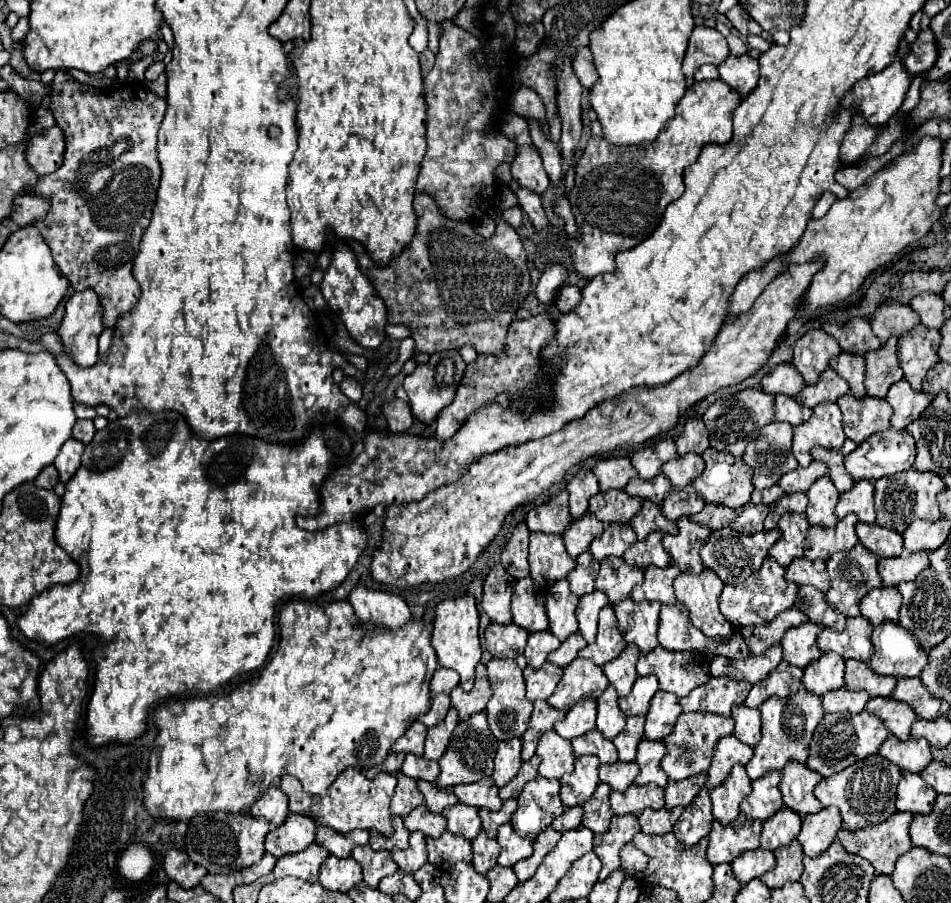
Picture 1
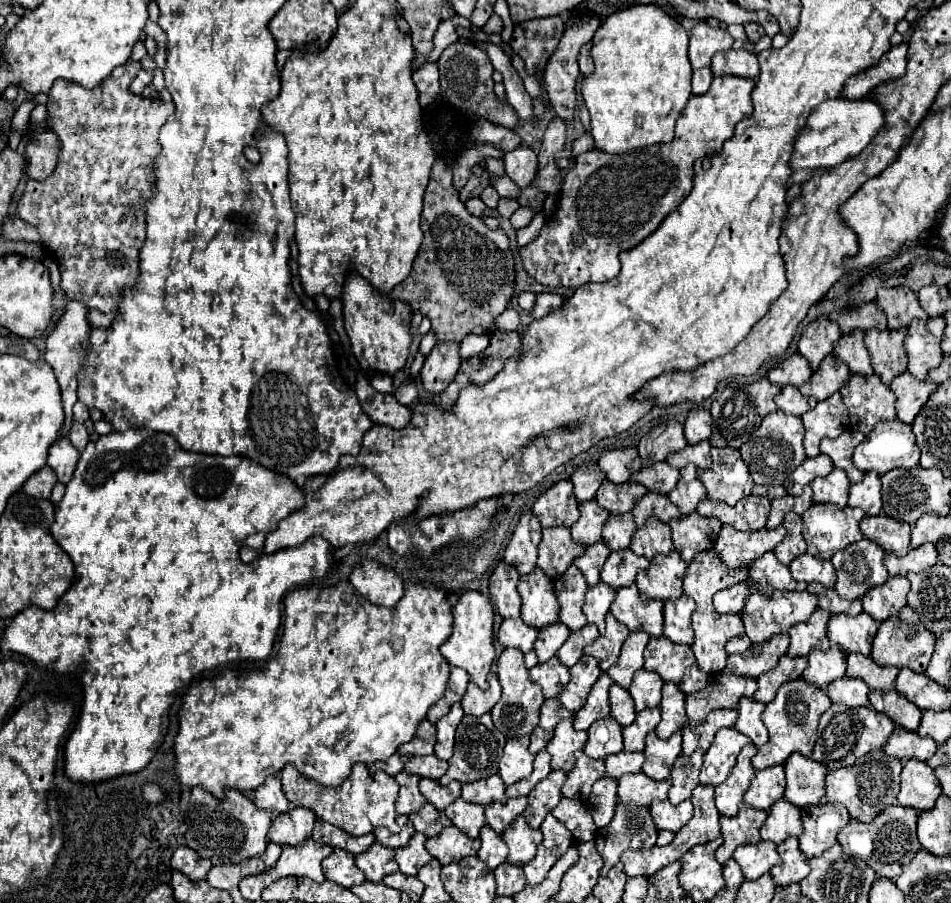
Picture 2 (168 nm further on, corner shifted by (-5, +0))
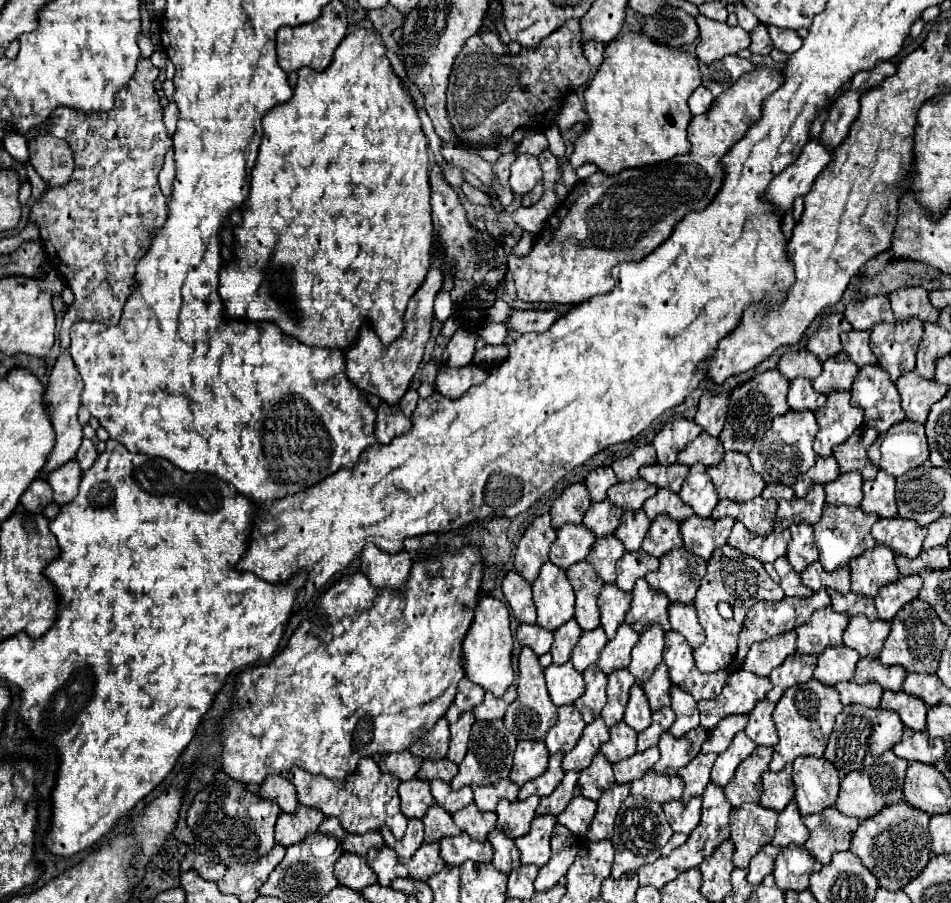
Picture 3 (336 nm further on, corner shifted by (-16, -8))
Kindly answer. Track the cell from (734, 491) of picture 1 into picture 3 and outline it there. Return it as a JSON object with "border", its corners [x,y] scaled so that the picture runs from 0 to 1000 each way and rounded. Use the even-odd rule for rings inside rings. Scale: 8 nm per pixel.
{"border":[[[763,501],[755,516],[744,518],[744,525],[755,549],[772,556],[789,554],[803,543],[803,532],[791,520],[787,505],[778,501]]]}

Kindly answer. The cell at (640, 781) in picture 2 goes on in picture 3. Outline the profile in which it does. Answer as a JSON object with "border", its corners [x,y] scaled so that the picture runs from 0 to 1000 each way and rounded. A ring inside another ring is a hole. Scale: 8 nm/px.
{"border":[[[681,853],[675,862],[665,864],[665,882],[677,882],[692,890],[715,886],[717,877],[719,870],[713,857],[702,859],[702,857],[690,857],[690,853]]]}

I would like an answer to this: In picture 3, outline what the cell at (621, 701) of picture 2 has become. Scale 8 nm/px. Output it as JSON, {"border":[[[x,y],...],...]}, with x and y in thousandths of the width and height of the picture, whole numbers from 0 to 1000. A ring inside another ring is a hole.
{"border":[[[667,757],[662,764],[662,775],[656,788],[656,800],[669,811],[675,811],[683,804],[683,782],[681,782],[681,773],[677,773],[677,764],[673,757]]]}

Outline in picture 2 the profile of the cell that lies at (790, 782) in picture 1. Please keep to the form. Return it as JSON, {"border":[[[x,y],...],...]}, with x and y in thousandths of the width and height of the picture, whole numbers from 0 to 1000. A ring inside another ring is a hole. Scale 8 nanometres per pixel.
{"border":[[[838,833],[832,835],[825,842],[825,884],[840,895],[863,890],[868,882],[868,857],[870,850],[863,848],[861,844],[851,842]]]}

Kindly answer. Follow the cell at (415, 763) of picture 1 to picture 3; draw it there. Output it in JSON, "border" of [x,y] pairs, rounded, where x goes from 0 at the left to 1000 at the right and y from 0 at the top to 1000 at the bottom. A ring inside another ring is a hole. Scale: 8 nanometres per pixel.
{"border":[[[463,839],[463,842],[446,842],[442,855],[437,857],[437,862],[442,864],[456,864],[456,862],[463,862],[467,866],[473,866],[482,855],[482,848],[471,844],[469,839]]]}

